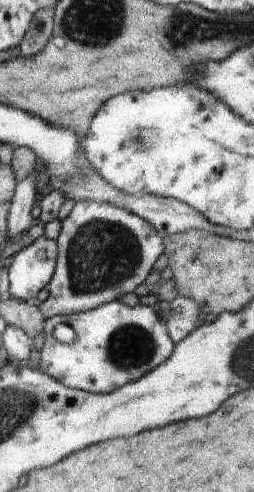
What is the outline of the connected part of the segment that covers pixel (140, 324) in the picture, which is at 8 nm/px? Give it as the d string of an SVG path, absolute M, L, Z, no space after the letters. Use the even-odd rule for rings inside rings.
M121 300L107 302L86 313L50 317L44 334L37 370L64 383L64 386L96 394L108 394L137 381L167 361L175 348L161 312L142 304L130 307ZM60 323L72 326L76 332L75 341L69 345L54 338L53 330Z

